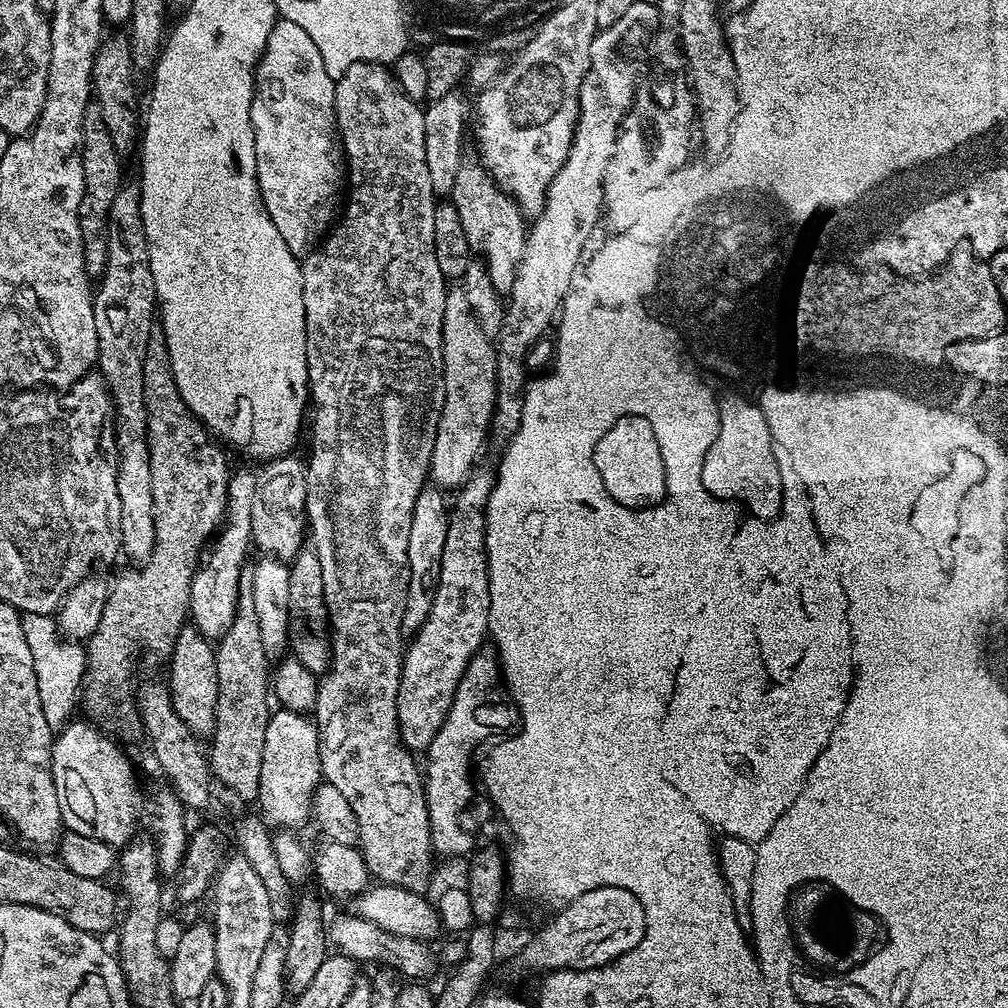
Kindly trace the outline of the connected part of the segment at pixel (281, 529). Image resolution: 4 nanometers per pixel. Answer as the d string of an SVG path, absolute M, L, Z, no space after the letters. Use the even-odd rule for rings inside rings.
M289 454L286 456L280 456L278 459L269 460L264 465L264 476L263 472L262 475L259 477L256 485L256 492L254 496L254 503L253 503L253 517L251 518L251 534L252 534L252 541L255 544L255 547L260 548L260 552L264 553L265 555L272 555L278 560L283 560L285 562L290 562L293 557L296 556L298 550L301 548L302 544L305 543L306 540L306 533L308 530L307 527L307 506L306 506L306 494L308 493L308 478L307 478L307 465L301 460L301 462L295 457L294 454Z

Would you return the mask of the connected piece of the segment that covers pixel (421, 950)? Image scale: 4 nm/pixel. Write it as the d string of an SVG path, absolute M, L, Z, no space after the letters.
M359 914L352 916L340 916L336 921L329 923L326 928L326 936L333 945L336 944L341 953L351 956L357 962L363 960L380 960L381 965L394 966L401 977L412 982L427 981L427 976L432 976L438 969L438 956L431 952L429 945L423 940L415 940L409 936L395 936L386 930L382 930L374 922L363 920Z

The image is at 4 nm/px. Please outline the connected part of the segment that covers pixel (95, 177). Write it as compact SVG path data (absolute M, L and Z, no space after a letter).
M89 103L88 109L84 111L84 125L82 126L84 197L78 210L78 218L84 243L84 268L92 278L103 276L106 266L110 206L114 206L114 198L122 183L120 164L122 164L122 158L114 150L114 141L110 139L110 130L106 126L106 122L102 122L99 104Z

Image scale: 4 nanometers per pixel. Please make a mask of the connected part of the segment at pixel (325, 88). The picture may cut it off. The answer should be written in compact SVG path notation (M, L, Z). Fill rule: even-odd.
M280 18L277 19L275 26L270 30L266 50L260 55L260 64L256 67L256 93L250 106L250 118L254 126L254 154L256 155L258 190L262 202L266 206L266 214L270 214L270 222L274 222L274 226L278 226L278 234L282 234L282 242L286 242L290 254L303 258L311 254L327 237L334 221L337 219L338 209L342 204L342 193L346 188L346 157L340 134L336 130L336 81L330 78L330 74L326 74L326 62L322 62L322 54L318 54L318 46L314 46L310 34L306 34L306 30L302 30L302 26Z

